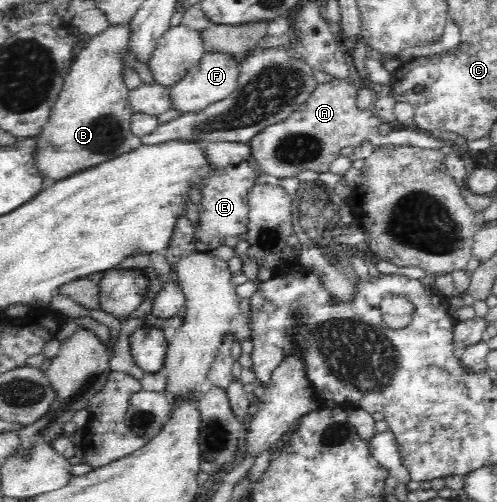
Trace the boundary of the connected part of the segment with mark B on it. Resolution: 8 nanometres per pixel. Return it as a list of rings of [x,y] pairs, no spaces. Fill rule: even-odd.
[[[130,21],[110,24],[100,34],[91,36],[76,54],[71,70],[63,80],[60,96],[50,112],[49,122],[38,135],[37,164],[46,180],[59,181],[140,148],[141,138],[131,131],[131,116],[135,112],[129,103],[131,90],[124,84],[124,60],[132,53],[132,33]]]

